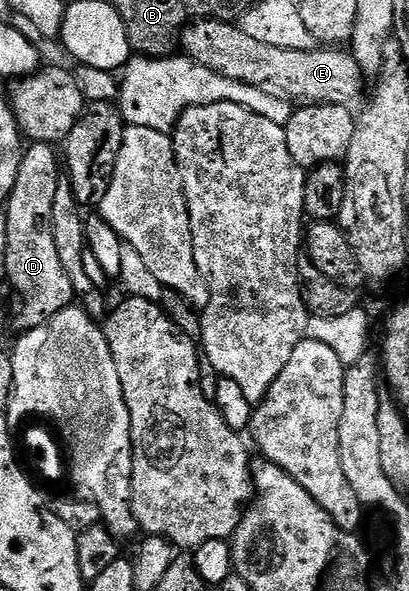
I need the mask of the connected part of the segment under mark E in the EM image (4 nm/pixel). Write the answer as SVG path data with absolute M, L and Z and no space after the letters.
M199 17L196 19L190 19L186 25L181 26L179 30L179 49L184 56L188 57L195 64L199 65L202 70L208 71L210 74L217 74L220 77L226 77L231 80L238 80L241 84L249 84L251 87L258 88L259 91L263 91L266 95L271 95L272 98L282 100L283 103L290 107L304 107L307 105L343 105L346 107L352 106L353 100L361 93L361 80L363 80L363 74L361 68L357 66L353 59L352 52L342 50L337 47L314 47L311 49L288 49L287 47L271 47L268 43L259 43L259 39L253 38L251 35L247 35L247 31L243 31L240 24L230 23L228 21L217 21L214 17Z

